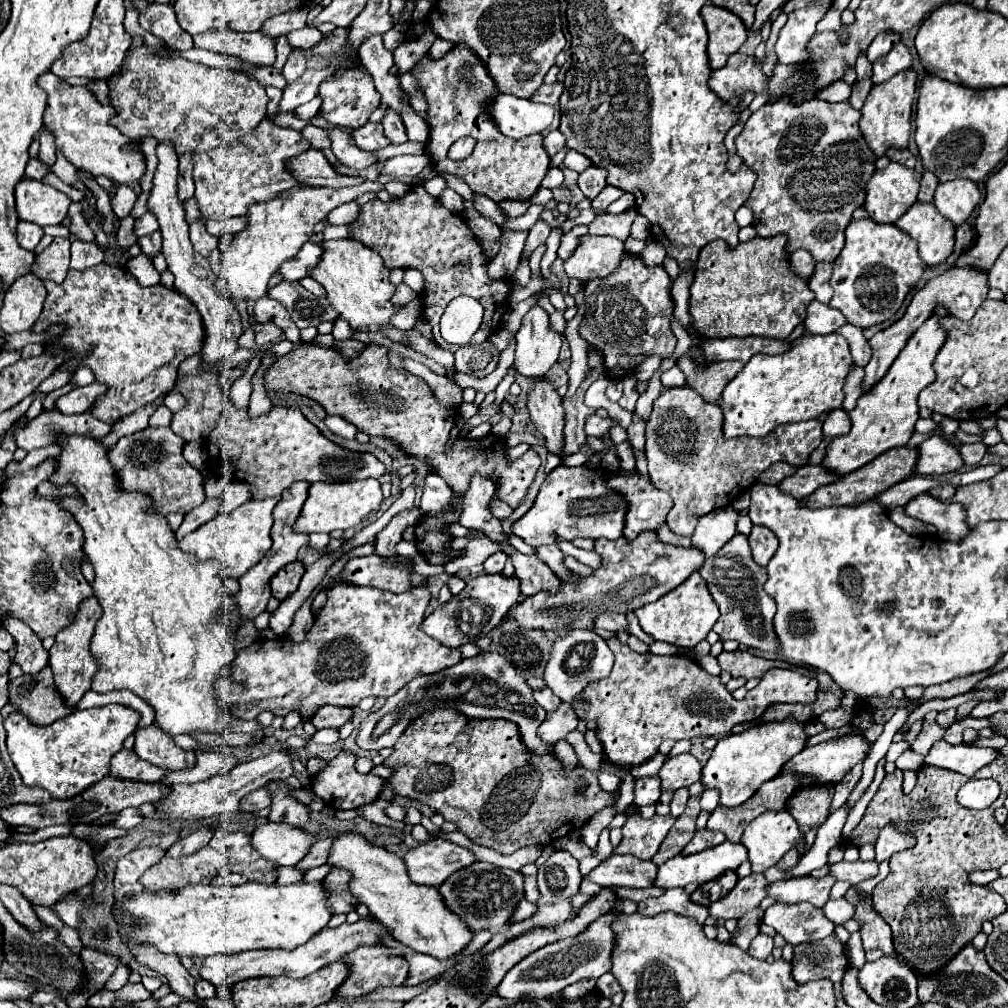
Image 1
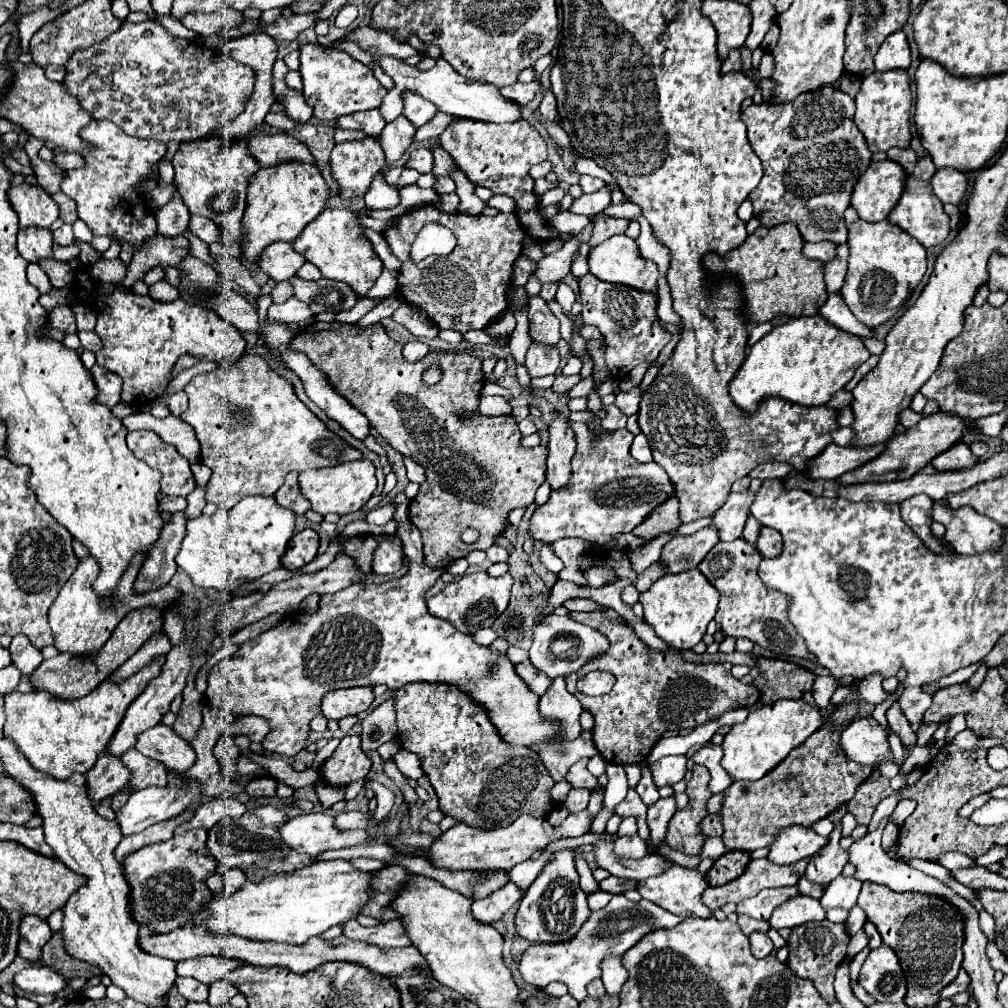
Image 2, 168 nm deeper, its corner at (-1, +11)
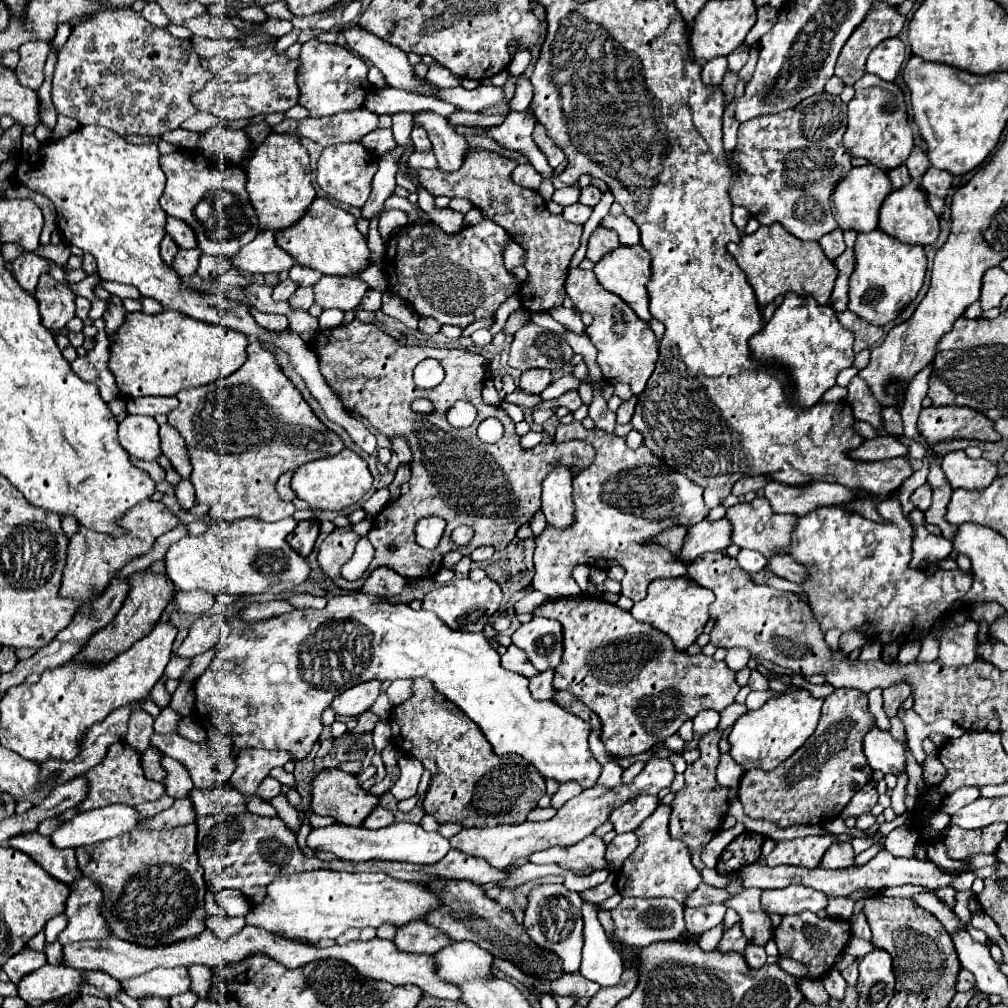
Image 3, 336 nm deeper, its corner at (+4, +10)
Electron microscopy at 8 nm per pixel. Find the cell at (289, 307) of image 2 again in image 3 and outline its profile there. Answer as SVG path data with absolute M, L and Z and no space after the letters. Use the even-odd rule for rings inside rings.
M299 287L299 289L291 295L289 303L291 303L293 307L309 309L309 307L313 305L313 299L315 299L315 291L313 291L313 287Z

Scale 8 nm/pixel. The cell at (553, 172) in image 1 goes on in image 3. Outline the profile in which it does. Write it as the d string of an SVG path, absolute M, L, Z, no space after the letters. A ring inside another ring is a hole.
M517 165L517 167L513 169L513 173L511 173L511 179L513 179L517 185L521 185L521 187L525 187L525 189L535 189L535 191L539 189L539 185L541 185L541 181L543 181L541 173L537 173L533 165Z

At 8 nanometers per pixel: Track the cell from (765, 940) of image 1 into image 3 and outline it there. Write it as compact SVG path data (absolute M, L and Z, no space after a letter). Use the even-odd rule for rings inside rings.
M747 945L747 951L745 951L745 961L751 969L761 969L765 965L765 949L763 947L757 947L757 945Z

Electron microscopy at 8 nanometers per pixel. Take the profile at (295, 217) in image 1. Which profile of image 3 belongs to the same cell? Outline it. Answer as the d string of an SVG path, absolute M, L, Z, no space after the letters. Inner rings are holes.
M271 133L255 151L247 165L247 193L259 217L259 229L279 231L297 223L315 199L311 185L311 167L307 149L299 143L299 135Z

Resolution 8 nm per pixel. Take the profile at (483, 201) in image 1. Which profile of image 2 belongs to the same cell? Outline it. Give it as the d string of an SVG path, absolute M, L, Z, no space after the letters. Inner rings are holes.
M436 148L432 154L434 154L434 168L432 168L432 174L434 174L434 176L450 178L452 170L454 170L454 168L458 170L456 162L452 160L452 156L450 156L444 148Z

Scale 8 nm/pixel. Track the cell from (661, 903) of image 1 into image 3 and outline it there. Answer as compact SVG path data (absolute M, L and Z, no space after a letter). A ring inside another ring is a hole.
M661 803L655 813L635 829L639 845L617 873L617 889L623 897L673 897L683 903L701 883L701 873L691 865L687 845L683 845L683 841L673 841L667 831L669 815L671 807Z

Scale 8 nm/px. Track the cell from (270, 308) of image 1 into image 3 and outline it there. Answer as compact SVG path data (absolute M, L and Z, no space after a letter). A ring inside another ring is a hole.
M283 279L279 281L275 287L273 287L273 299L275 301L287 301L297 289L297 283L291 281L291 279Z

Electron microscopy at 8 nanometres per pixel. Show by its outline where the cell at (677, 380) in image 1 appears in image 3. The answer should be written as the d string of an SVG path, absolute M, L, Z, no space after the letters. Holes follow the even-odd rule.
M621 245L619 249L615 249L607 257L603 257L595 265L593 273L597 275L599 283L607 291L611 291L611 293L615 293L615 295L621 297L635 311L635 315L639 319L643 319L643 321L651 319L651 313L649 313L649 295L647 295L647 281L651 279L651 257L649 257L649 253L641 245L637 245L637 247L623 247Z

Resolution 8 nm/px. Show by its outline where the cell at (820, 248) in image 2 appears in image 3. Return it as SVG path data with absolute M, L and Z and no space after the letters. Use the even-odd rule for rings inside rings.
M835 229L835 231L831 231L831 233L827 233L821 241L819 241L819 245L823 247L823 251L825 251L825 255L833 261L835 257L839 257L843 251L845 251L845 241L843 241L843 231L841 229Z

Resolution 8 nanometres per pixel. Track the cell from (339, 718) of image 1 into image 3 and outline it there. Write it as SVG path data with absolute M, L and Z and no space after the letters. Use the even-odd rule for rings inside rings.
M381 681L361 683L361 685L355 685L355 687L343 691L339 697L335 697L331 707L335 709L337 715L359 717L361 713L371 709L371 705L379 697L379 693L381 693Z

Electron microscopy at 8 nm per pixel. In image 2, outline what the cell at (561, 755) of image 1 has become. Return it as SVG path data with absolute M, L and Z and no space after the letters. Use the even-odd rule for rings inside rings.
M564 778L564 780L560 780L560 782L554 784L554 788L552 788L552 798L556 798L556 802L564 802L568 790L570 790L570 782Z

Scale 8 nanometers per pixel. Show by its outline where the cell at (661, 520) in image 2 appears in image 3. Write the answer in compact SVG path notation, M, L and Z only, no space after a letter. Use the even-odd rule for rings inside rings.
M671 527L667 531L663 531L657 541L661 547L667 545L667 549L673 553L673 555L679 555L681 553L681 547L683 547L683 539L687 535L687 529L685 527Z

